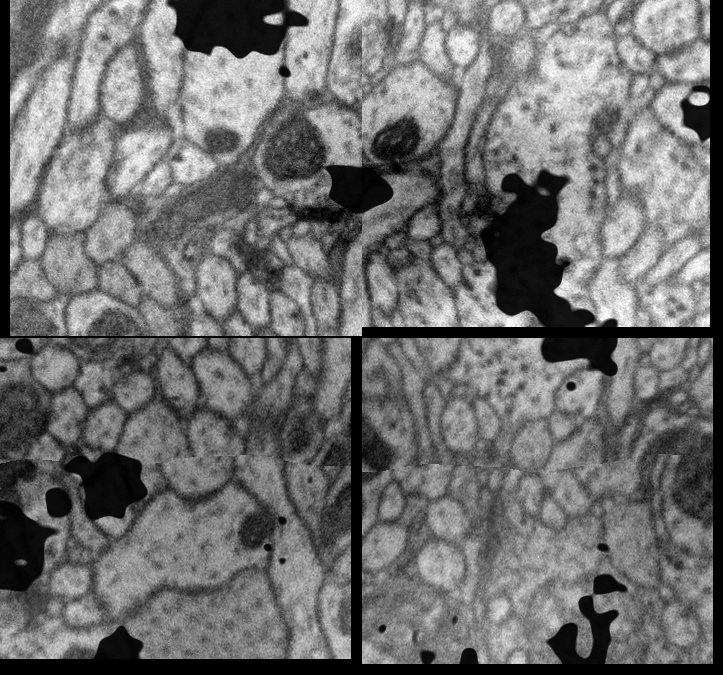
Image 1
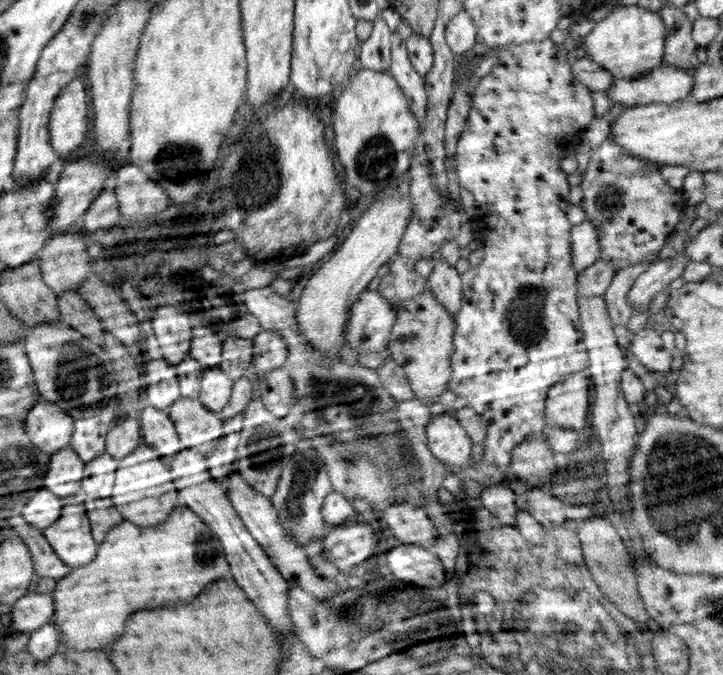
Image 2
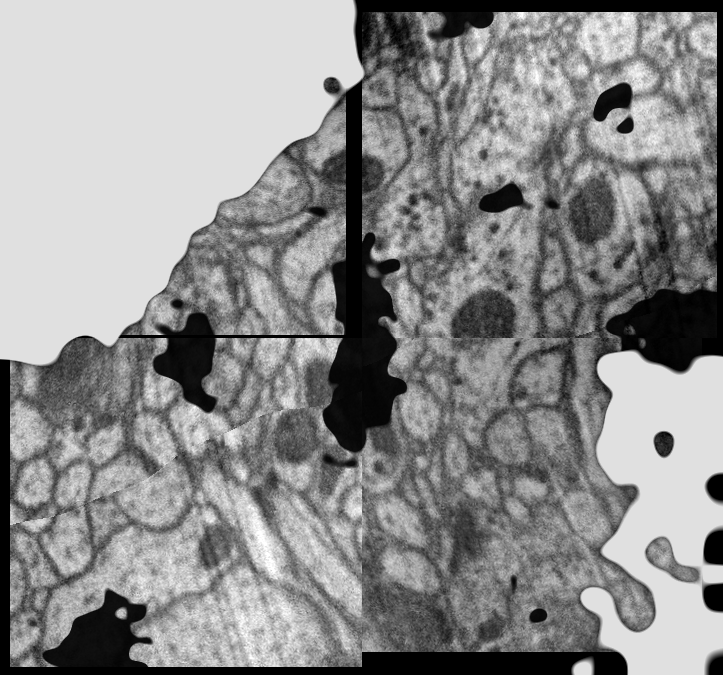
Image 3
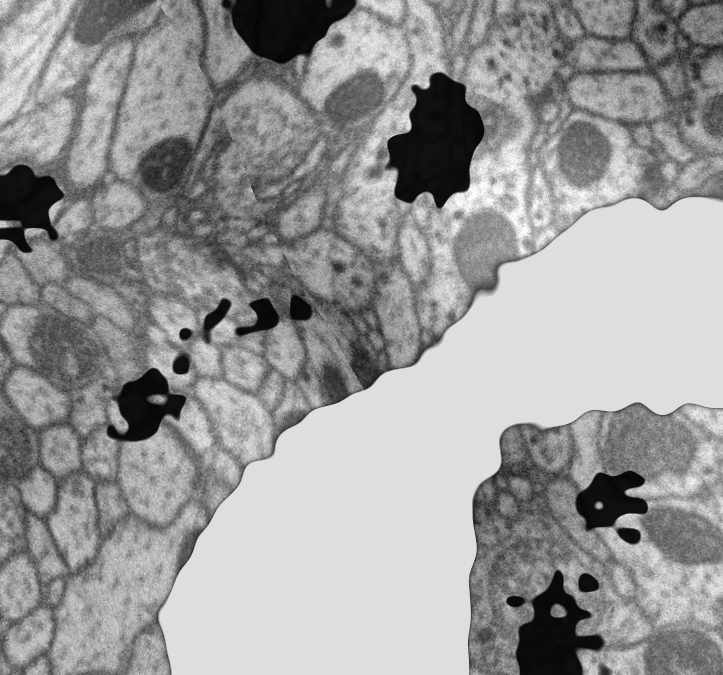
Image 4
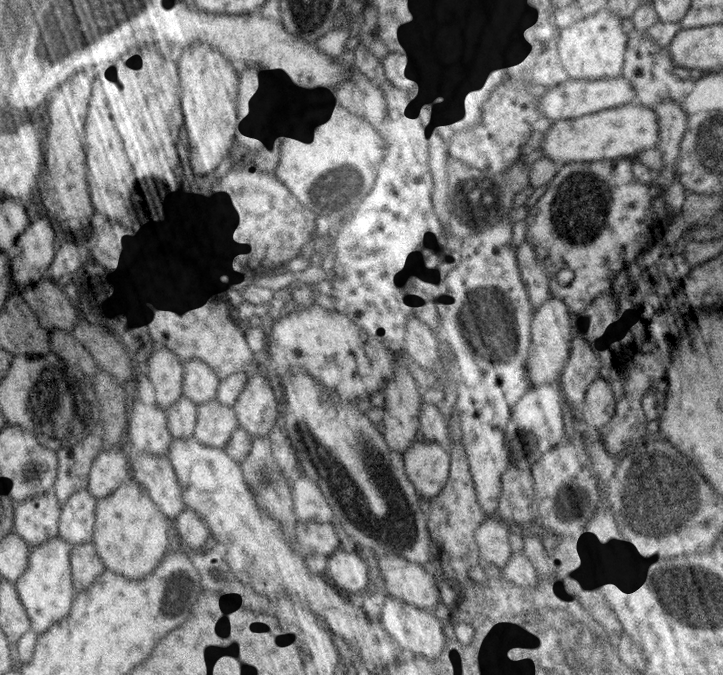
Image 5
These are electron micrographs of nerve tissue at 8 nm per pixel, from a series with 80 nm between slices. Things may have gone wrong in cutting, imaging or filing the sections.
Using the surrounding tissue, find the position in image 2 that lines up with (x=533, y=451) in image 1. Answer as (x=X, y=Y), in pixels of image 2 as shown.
(x=534, y=461)

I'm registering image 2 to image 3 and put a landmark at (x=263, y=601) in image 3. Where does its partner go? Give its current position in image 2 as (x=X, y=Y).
(x=244, y=611)

